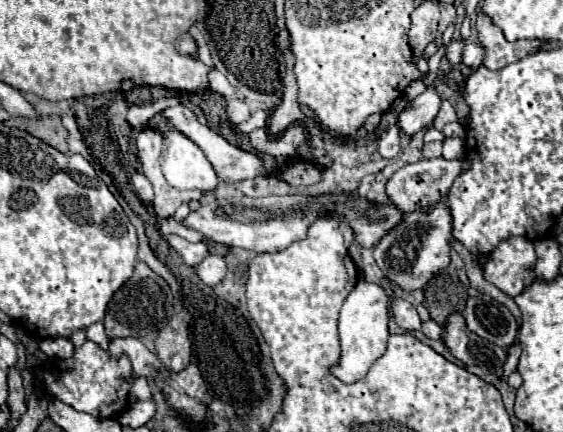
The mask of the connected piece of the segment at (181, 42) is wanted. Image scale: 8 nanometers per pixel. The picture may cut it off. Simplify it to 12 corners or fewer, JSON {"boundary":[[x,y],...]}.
{"boundary":[[190,33],[178,39],[178,51],[182,55],[196,57],[196,41]]}

